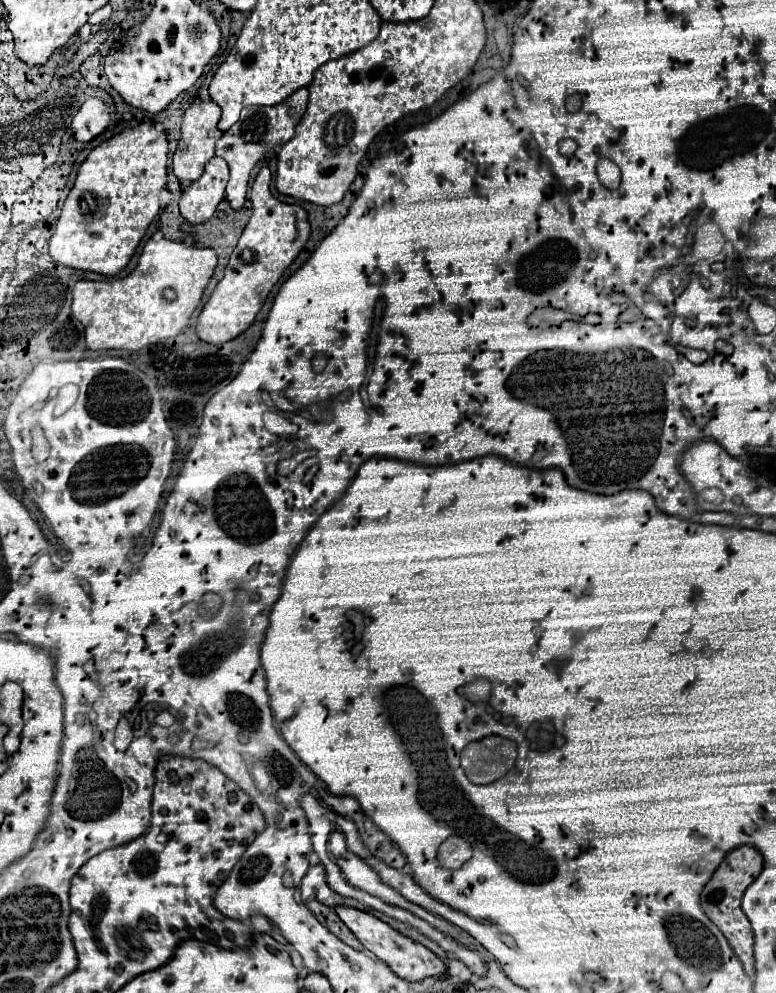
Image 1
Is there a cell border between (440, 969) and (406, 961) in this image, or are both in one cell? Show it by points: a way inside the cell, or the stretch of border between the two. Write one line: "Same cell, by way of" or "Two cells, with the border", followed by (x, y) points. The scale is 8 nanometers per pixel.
Same cell, by way of (420, 965), (414, 960)

